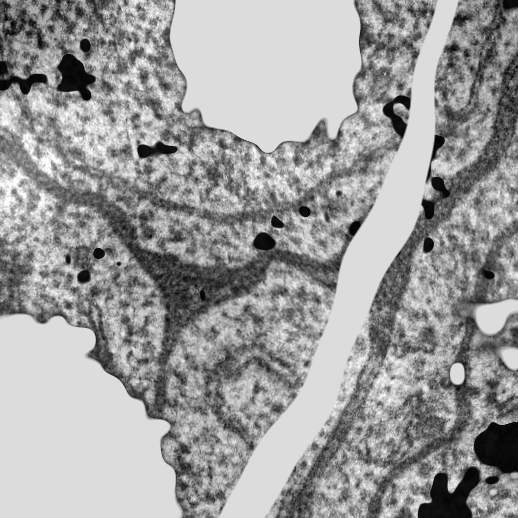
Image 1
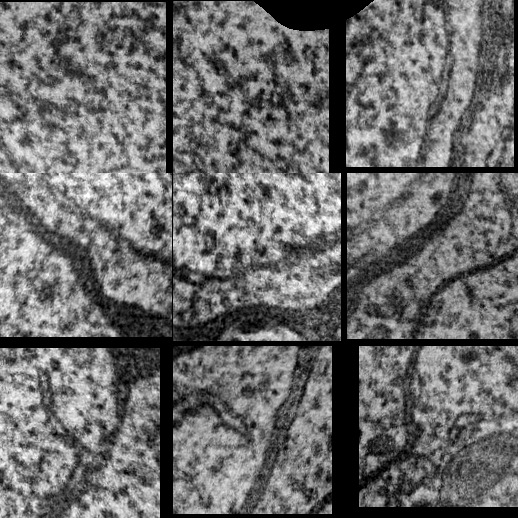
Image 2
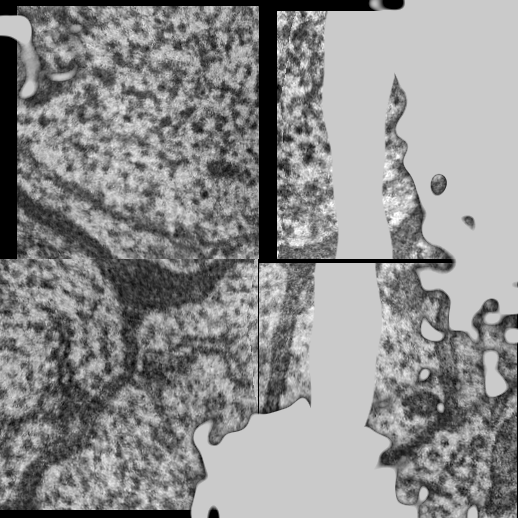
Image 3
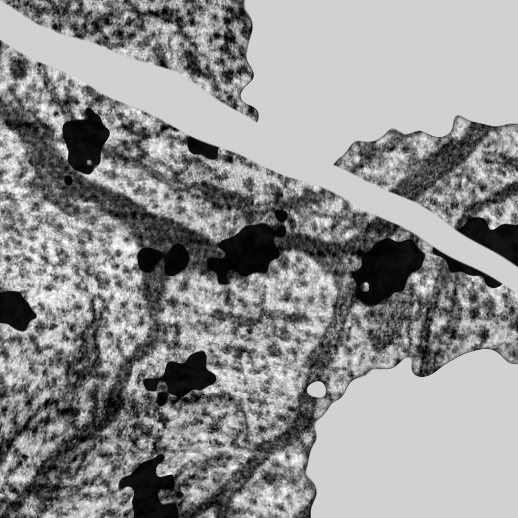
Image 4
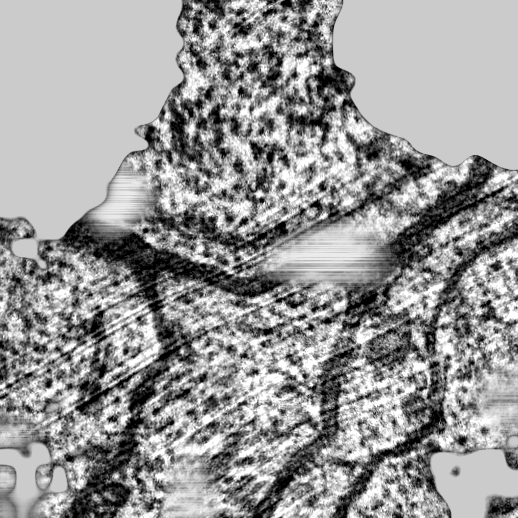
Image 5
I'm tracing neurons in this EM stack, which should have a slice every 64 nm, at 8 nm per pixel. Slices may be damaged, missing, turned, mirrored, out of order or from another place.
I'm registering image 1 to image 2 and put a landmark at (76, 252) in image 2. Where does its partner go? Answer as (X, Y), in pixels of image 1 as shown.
(100, 210)

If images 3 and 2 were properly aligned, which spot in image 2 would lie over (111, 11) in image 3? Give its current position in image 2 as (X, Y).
(84, 49)

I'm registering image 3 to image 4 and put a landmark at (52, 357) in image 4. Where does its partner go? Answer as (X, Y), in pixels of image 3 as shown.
(16, 380)

